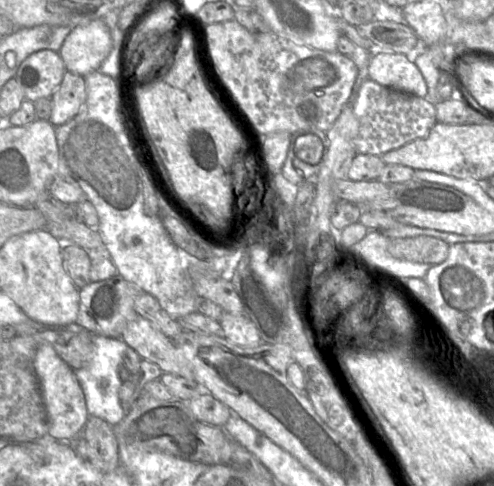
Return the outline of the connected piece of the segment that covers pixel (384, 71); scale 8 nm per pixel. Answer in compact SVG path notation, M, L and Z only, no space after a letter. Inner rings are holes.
M374 53L368 63L368 78L396 91L423 98L427 95L421 71L405 54Z

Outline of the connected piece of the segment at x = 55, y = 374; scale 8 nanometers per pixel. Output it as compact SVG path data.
M42 342L38 346L33 360L33 370L47 411L48 435L61 441L69 441L78 436L90 415L75 371L59 357L49 342Z

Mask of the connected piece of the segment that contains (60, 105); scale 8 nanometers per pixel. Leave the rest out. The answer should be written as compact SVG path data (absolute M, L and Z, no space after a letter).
M66 70L59 88L51 96L52 113L49 121L55 127L74 118L87 97L85 77Z

